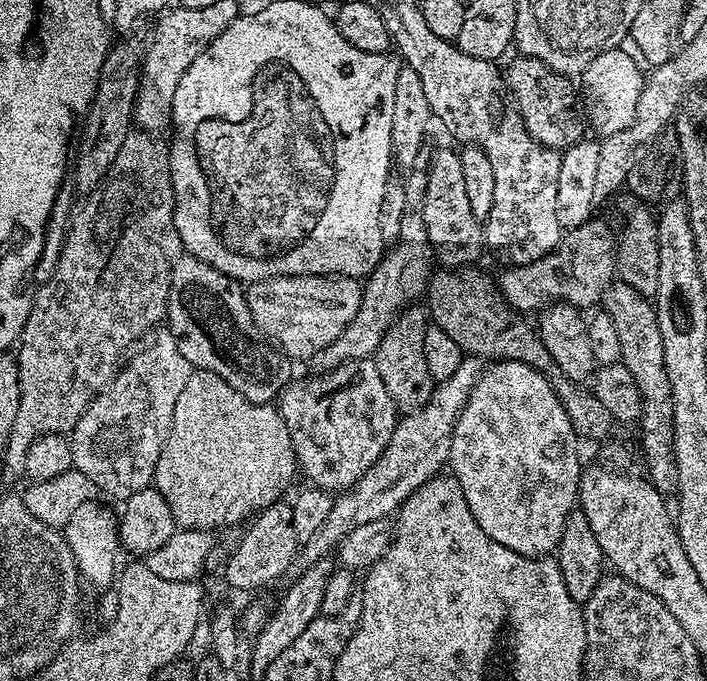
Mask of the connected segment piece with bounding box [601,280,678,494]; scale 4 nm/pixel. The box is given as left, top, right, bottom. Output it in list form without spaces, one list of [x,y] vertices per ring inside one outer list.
[[[613,281],[601,296],[603,311],[614,322],[621,343],[620,361],[624,364],[638,385],[642,394],[642,414],[638,421],[642,454],[646,462],[649,483],[665,494],[673,493],[677,486],[677,458],[674,450],[674,408],[673,390],[670,388],[669,375],[666,373],[663,357],[661,330],[655,305],[640,291],[628,283]]]

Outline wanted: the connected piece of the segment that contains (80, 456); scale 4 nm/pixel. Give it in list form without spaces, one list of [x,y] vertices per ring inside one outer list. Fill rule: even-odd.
[[[153,331],[148,342],[141,352],[133,351],[127,357],[108,387],[89,402],[70,433],[72,468],[86,474],[101,493],[117,496],[120,502],[153,483],[158,454],[162,454],[162,446],[170,434],[178,393],[194,370],[182,358],[182,350],[178,350],[171,332]]]

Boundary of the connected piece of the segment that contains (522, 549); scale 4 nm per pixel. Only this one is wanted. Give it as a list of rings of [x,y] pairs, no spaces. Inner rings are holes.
[[[501,360],[492,362],[483,369],[480,380],[477,382],[469,400],[462,409],[460,417],[457,419],[453,430],[453,440],[450,442],[448,464],[451,475],[462,486],[462,494],[466,494],[466,502],[470,506],[470,514],[502,546],[514,550],[523,556],[533,558],[544,558],[555,553],[558,542],[562,538],[562,530],[566,526],[566,518],[573,512],[578,504],[578,493],[580,490],[580,477],[582,475],[582,463],[580,464],[580,452],[576,449],[578,437],[576,431],[570,426],[570,418],[566,416],[566,410],[558,398],[558,394],[552,389],[552,382],[543,376],[538,370],[526,366],[517,360]]]

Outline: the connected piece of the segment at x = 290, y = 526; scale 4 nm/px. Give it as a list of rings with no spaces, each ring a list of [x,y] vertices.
[[[277,502],[269,508],[261,509],[251,517],[248,526],[240,545],[233,550],[232,557],[224,568],[224,576],[228,579],[229,586],[240,592],[248,592],[251,588],[264,588],[267,584],[274,583],[284,571],[287,573],[292,567],[298,547],[291,503]]]

